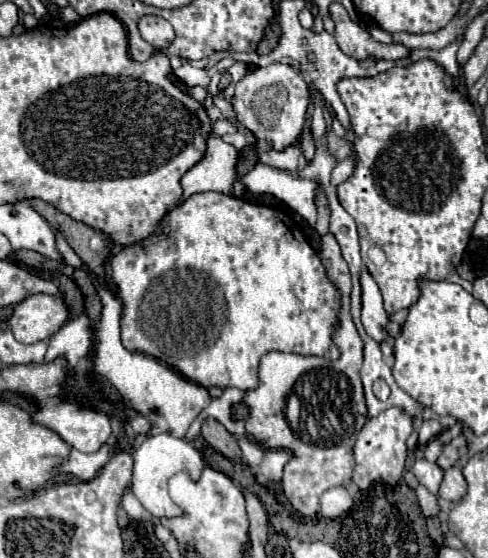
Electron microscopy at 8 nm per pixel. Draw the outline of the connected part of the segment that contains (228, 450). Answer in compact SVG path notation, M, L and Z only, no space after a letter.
M207 419L203 423L203 437L217 453L225 455L227 459L231 459L235 463L241 463L241 449L237 445L237 439L221 423Z

